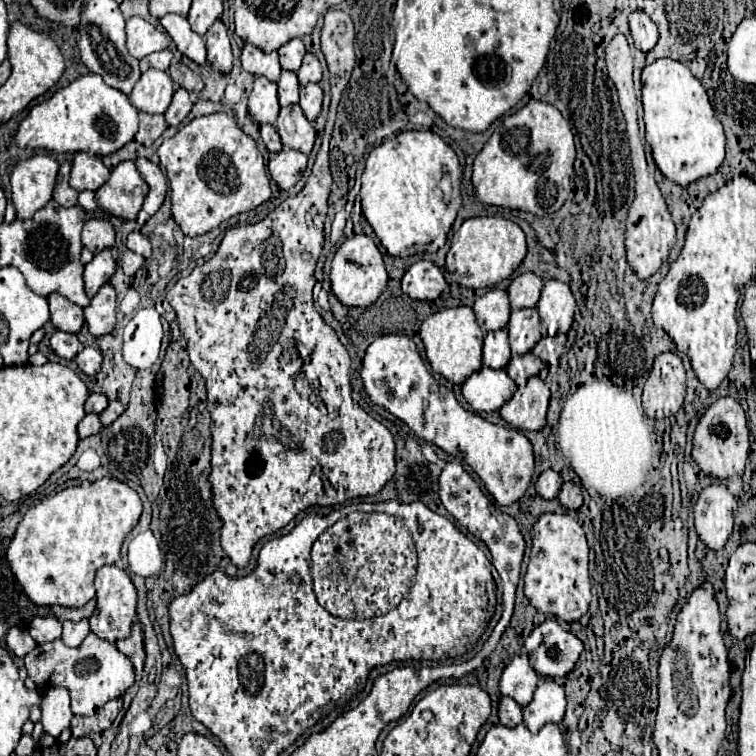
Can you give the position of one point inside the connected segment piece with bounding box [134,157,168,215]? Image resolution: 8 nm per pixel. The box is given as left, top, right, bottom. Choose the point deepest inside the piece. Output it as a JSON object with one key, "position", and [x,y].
{"position":[152,174]}

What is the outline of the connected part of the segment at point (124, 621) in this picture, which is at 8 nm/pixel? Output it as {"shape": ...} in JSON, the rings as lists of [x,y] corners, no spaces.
{"shape":[[[104,565],[96,573],[94,587],[96,587],[98,603],[96,603],[96,611],[90,617],[90,631],[110,643],[114,643],[118,639],[126,639],[130,635],[130,627],[136,619],[136,587],[134,587],[132,579],[128,577],[128,573],[122,567]]]}

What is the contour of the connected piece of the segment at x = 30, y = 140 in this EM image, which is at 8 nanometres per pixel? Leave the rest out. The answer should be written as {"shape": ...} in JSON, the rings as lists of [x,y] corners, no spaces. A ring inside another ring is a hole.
{"shape":[[[88,73],[58,89],[50,99],[34,105],[20,121],[14,141],[20,149],[32,147],[54,153],[86,151],[92,157],[106,157],[134,139],[138,131],[138,113],[140,111],[122,91],[106,85],[100,75]]]}

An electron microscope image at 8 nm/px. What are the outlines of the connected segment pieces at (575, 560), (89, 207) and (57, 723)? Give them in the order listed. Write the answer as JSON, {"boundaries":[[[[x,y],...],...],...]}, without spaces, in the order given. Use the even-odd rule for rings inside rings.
{"boundaries":[[[[546,513],[532,527],[532,551],[524,575],[524,595],[542,613],[560,617],[568,623],[578,621],[590,607],[588,543],[582,525],[570,515]]],[[[82,191],[78,195],[78,205],[84,209],[84,211],[96,211],[98,205],[96,205],[96,197],[92,191]]],[[[54,687],[48,689],[42,697],[42,725],[44,731],[50,733],[52,737],[58,737],[64,729],[70,727],[72,719],[70,711],[70,693],[64,687]]]]}

